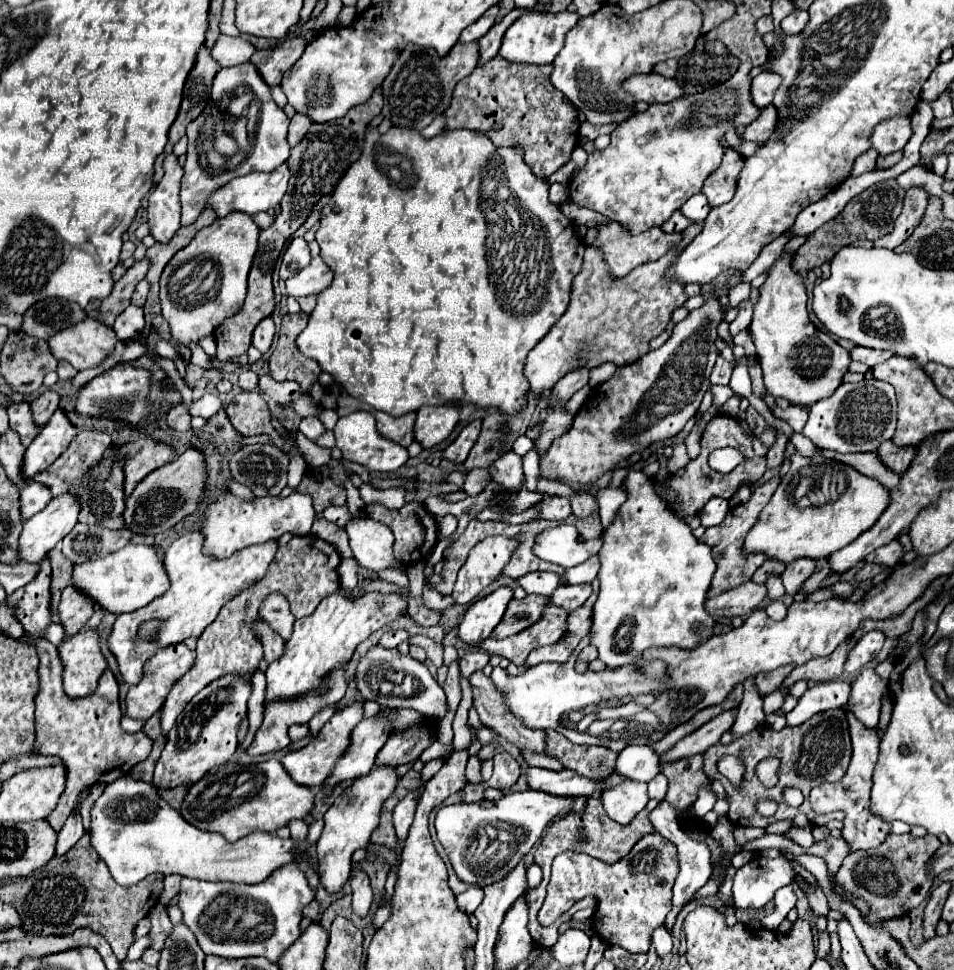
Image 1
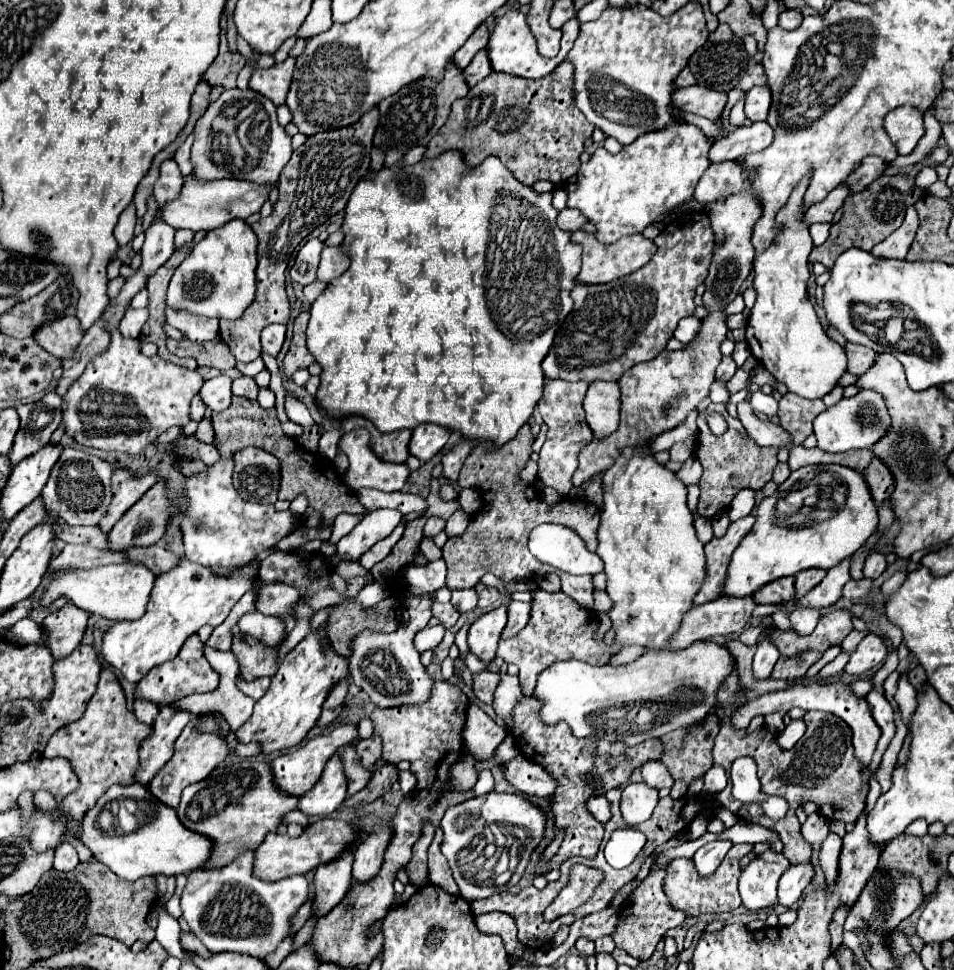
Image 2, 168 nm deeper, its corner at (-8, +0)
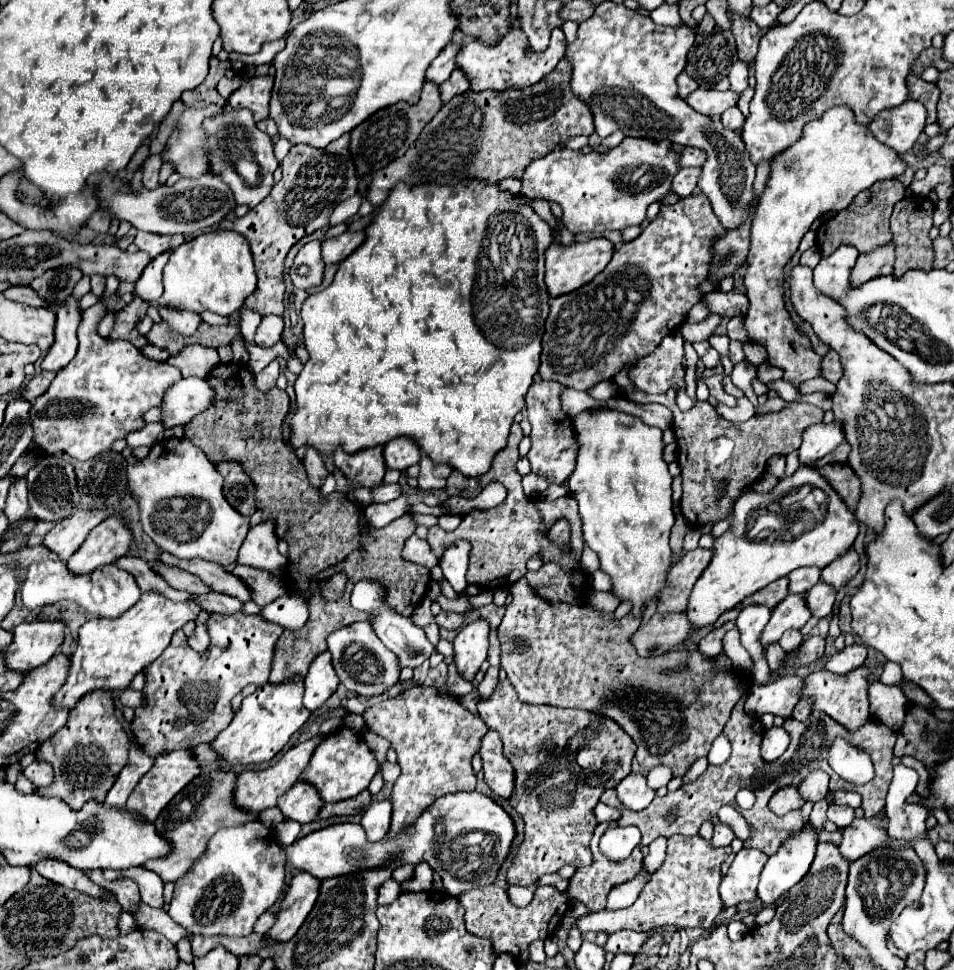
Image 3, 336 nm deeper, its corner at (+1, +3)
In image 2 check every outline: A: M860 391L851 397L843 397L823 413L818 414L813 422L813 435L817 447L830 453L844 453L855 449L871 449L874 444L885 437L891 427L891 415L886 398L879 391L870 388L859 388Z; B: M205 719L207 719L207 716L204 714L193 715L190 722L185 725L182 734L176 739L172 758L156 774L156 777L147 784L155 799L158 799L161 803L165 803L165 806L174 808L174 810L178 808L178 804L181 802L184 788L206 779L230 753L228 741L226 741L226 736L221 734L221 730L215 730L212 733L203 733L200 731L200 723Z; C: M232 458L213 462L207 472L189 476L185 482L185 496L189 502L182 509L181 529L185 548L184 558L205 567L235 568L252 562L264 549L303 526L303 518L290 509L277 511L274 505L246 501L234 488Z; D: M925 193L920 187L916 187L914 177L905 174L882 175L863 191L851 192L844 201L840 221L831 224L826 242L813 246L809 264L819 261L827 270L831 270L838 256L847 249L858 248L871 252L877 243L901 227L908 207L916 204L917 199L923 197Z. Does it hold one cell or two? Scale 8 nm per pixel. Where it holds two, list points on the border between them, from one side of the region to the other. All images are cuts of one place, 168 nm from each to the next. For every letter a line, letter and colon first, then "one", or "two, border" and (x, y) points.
A: one
B: one
C: one
D: one

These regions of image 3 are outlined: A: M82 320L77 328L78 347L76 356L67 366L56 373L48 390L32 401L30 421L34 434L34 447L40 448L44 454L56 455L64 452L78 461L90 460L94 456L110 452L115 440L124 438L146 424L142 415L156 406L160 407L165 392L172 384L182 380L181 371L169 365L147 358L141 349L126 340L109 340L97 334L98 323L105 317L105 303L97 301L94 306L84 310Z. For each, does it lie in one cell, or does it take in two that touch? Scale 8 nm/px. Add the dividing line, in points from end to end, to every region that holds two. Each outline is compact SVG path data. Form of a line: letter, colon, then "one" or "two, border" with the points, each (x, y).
A: one

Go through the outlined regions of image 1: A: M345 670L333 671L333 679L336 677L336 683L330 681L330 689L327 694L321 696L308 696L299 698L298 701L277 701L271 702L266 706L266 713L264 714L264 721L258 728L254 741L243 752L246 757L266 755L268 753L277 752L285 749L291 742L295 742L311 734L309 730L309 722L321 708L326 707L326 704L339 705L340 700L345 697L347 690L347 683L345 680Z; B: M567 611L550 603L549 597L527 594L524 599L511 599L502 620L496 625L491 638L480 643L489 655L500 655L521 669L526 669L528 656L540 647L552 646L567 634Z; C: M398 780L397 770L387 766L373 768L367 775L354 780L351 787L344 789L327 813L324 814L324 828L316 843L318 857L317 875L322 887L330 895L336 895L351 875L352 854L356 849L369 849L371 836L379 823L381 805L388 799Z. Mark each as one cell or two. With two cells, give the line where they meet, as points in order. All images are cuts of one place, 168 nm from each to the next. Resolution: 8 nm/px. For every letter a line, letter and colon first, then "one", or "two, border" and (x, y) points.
A: two, border (308, 723), (295, 722), (288, 729), (287, 734), (291, 741)
B: two, border (549, 601), (543, 607), (539, 618), (531, 625), (515, 634), (500, 639), (491, 638)
C: one

